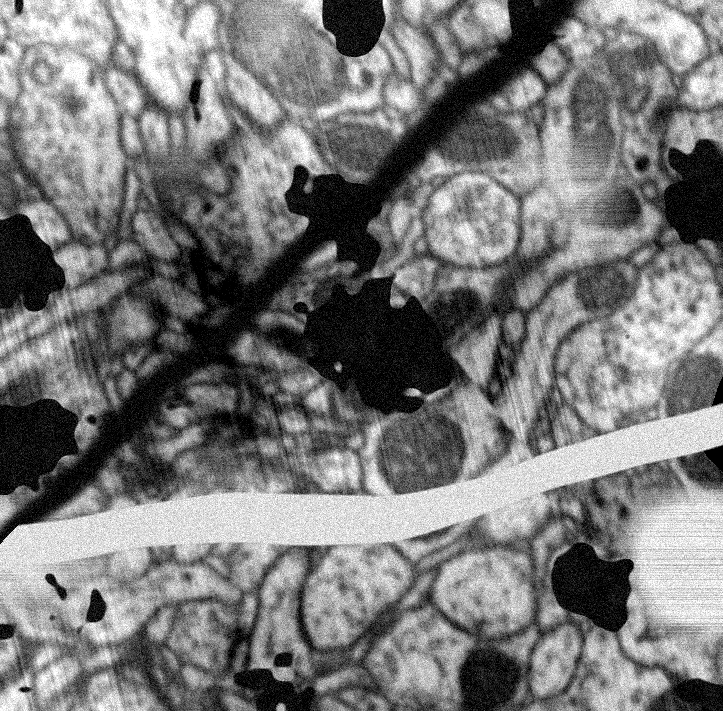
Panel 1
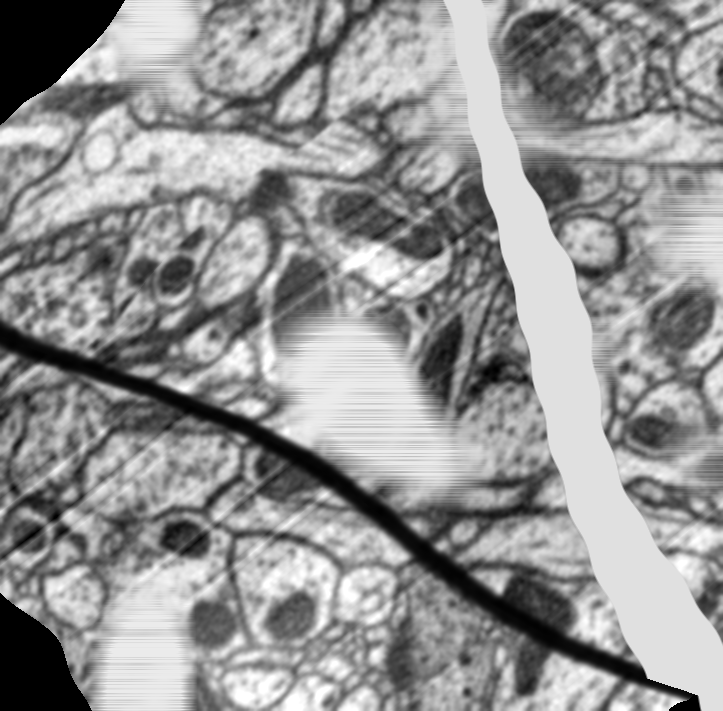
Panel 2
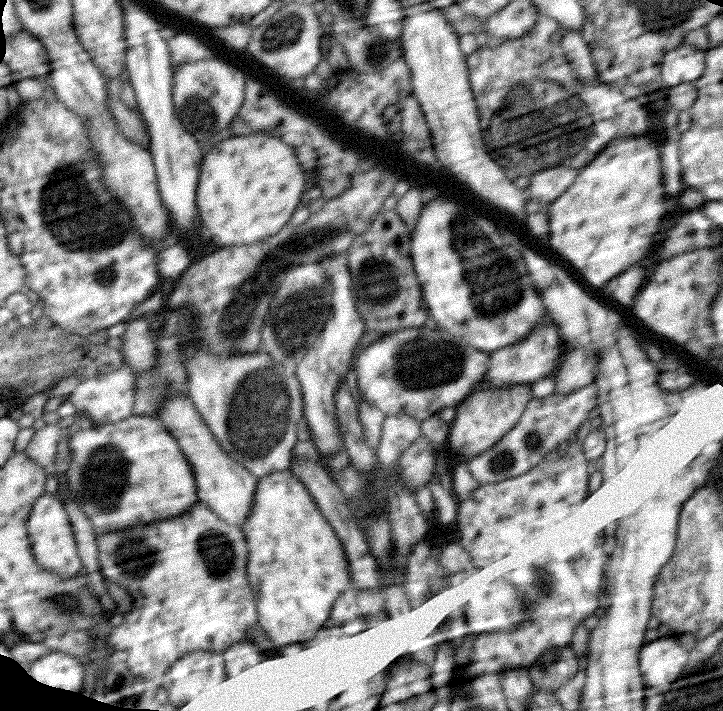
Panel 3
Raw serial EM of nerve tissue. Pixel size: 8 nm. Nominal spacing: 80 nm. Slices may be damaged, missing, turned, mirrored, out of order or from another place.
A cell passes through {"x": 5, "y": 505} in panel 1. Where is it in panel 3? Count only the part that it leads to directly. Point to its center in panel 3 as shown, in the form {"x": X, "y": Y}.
{"x": 662, "y": 662}

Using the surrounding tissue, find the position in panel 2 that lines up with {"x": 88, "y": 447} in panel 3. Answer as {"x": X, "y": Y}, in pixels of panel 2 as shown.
{"x": 322, "y": 627}

